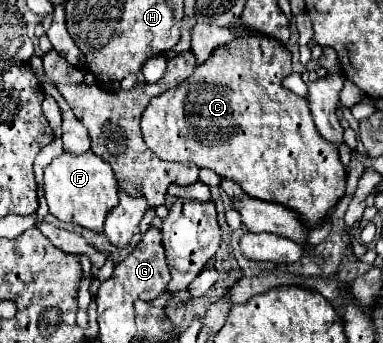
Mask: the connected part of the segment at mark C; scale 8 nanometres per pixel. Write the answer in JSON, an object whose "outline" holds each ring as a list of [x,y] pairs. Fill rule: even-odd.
{"outline":[[[242,22],[228,28],[234,32],[232,44],[216,48],[210,60],[194,68],[190,78],[150,100],[142,114],[144,142],[160,160],[194,162],[198,168],[210,168],[240,184],[252,198],[278,202],[296,210],[312,228],[326,218],[330,208],[344,196],[346,170],[338,158],[338,148],[328,140],[322,140],[322,134],[310,116],[306,98],[282,86],[292,64],[288,48],[270,36],[246,32]]]}

